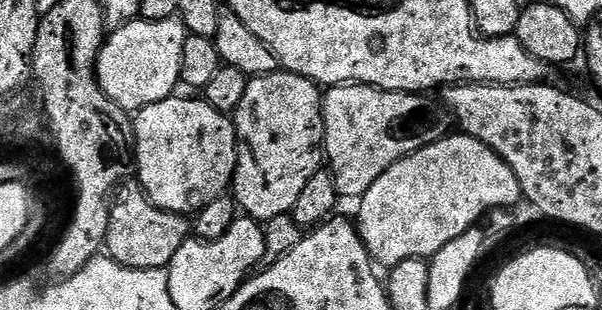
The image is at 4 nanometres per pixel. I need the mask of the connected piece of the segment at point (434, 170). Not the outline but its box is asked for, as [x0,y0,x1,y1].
[356,134,522,270]

